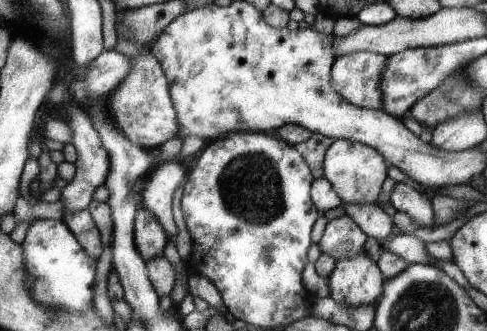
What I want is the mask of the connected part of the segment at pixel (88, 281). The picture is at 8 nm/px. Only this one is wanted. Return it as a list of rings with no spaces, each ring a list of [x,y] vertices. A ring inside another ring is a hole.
[[[63,220],[34,221],[27,230],[22,248],[28,272],[32,272],[32,290],[36,290],[36,298],[40,298],[40,302],[72,310],[74,314],[84,314],[84,310],[92,308],[98,258],[88,254],[88,250],[80,244],[80,240],[68,229]]]

